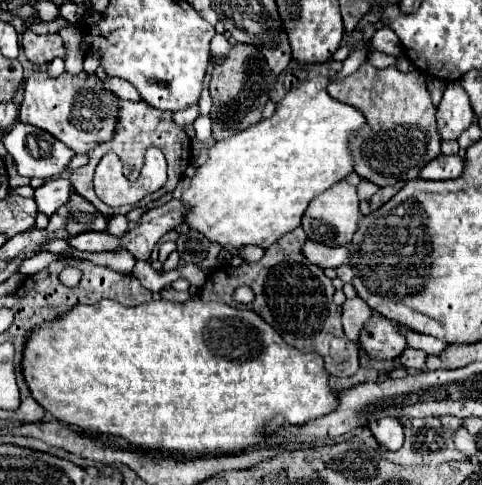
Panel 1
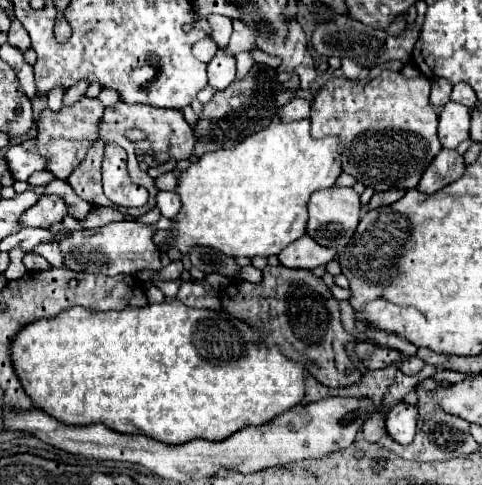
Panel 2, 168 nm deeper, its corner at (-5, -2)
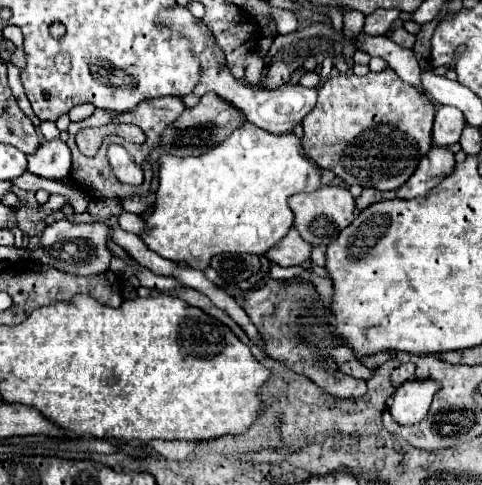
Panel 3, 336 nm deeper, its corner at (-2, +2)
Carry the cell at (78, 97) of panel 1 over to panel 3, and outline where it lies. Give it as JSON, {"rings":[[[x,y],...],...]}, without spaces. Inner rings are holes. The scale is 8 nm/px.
{"rings":[[[62,138],[46,140],[38,146],[36,154],[28,156],[28,172],[52,180],[62,180],[70,174],[70,158],[68,144]]]}

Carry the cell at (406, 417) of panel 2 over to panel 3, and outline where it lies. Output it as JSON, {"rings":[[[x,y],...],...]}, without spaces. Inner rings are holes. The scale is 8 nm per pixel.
{"rings":[[[410,380],[396,388],[390,404],[390,414],[400,426],[414,426],[420,422],[432,402],[438,384],[432,380]]]}

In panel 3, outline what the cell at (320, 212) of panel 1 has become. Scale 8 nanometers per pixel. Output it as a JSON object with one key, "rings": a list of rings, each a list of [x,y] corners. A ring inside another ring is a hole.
{"rings":[[[320,186],[314,192],[294,194],[288,200],[288,204],[294,212],[294,228],[312,246],[328,246],[338,238],[340,230],[344,230],[356,218],[354,196],[348,192],[348,188],[340,188],[340,186]]]}

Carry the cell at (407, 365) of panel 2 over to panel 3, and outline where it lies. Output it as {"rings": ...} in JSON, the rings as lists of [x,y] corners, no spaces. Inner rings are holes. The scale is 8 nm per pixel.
{"rings":[[[414,362],[400,364],[400,366],[392,372],[392,384],[394,384],[394,386],[400,386],[400,384],[404,384],[404,382],[412,380],[412,378],[414,378],[414,372],[416,372]]]}

